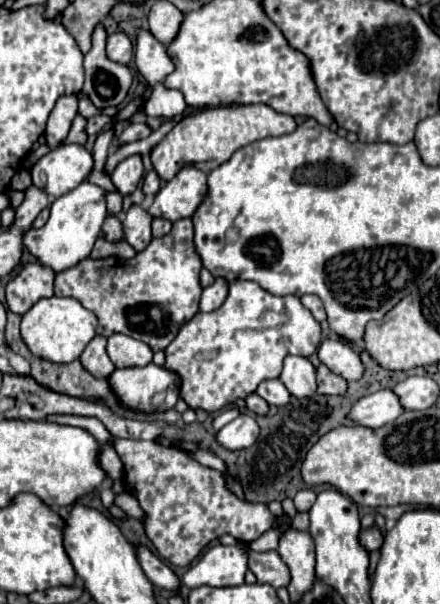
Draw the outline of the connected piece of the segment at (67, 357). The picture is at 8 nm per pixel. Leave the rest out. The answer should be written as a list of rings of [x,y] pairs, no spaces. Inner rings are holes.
[[[47,297],[39,299],[25,315],[21,323],[21,337],[35,357],[55,363],[69,363],[79,359],[87,343],[95,337],[97,317],[87,311],[79,301],[71,297]]]

